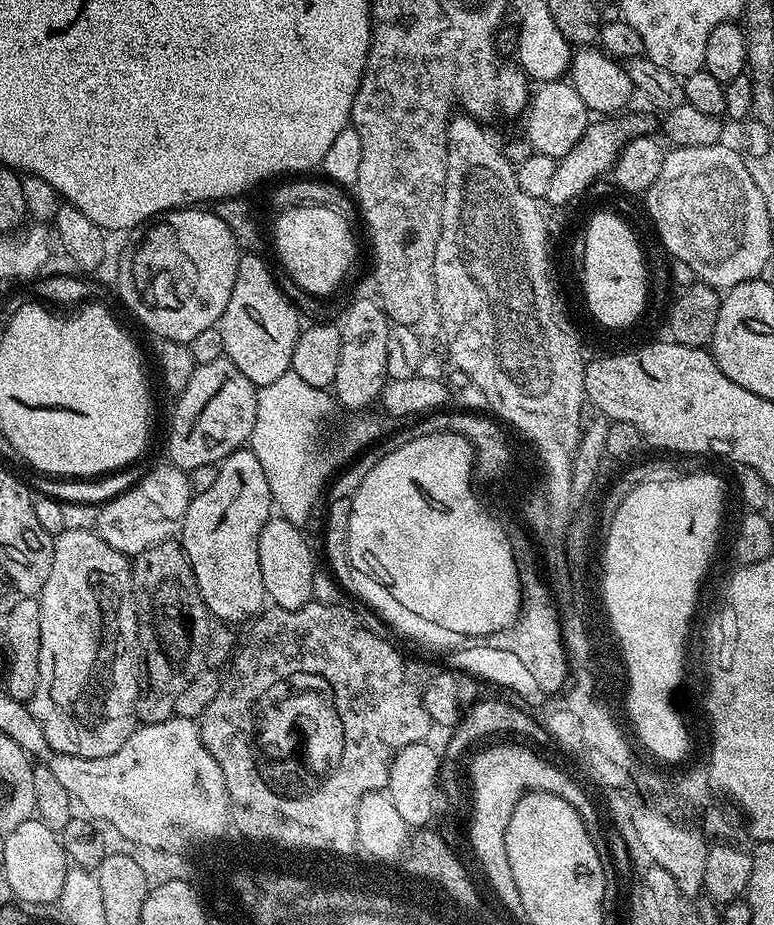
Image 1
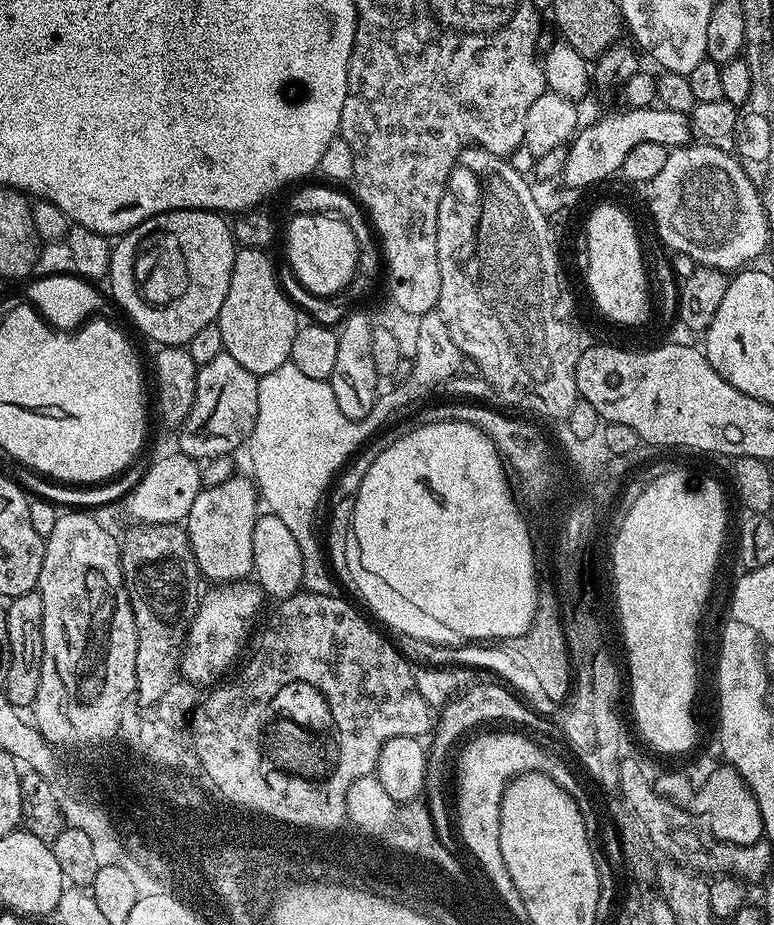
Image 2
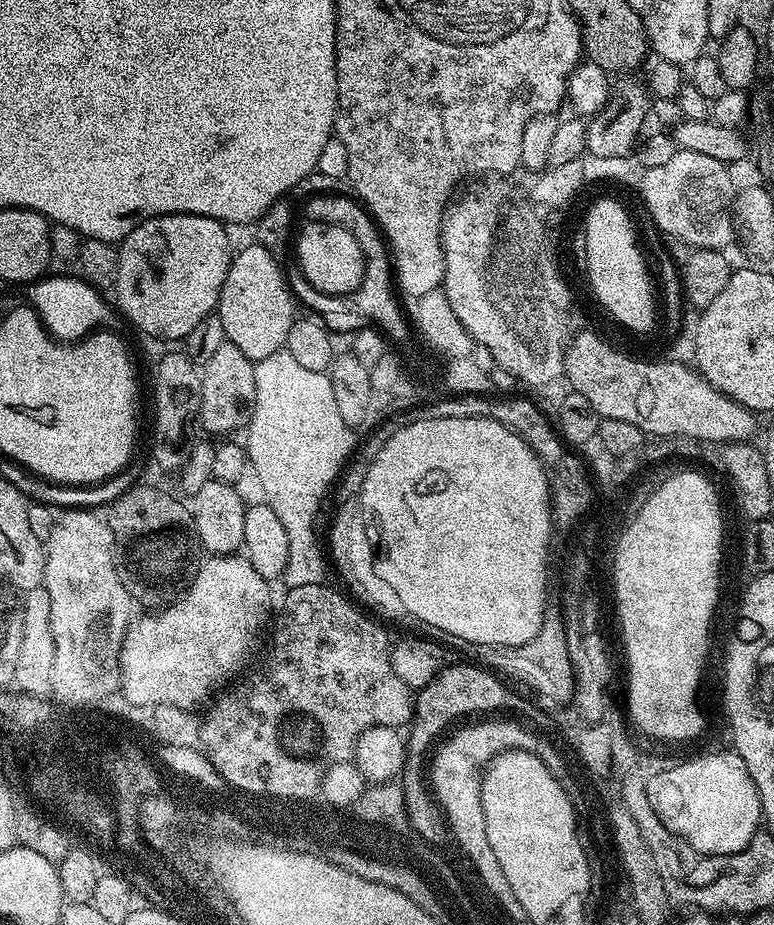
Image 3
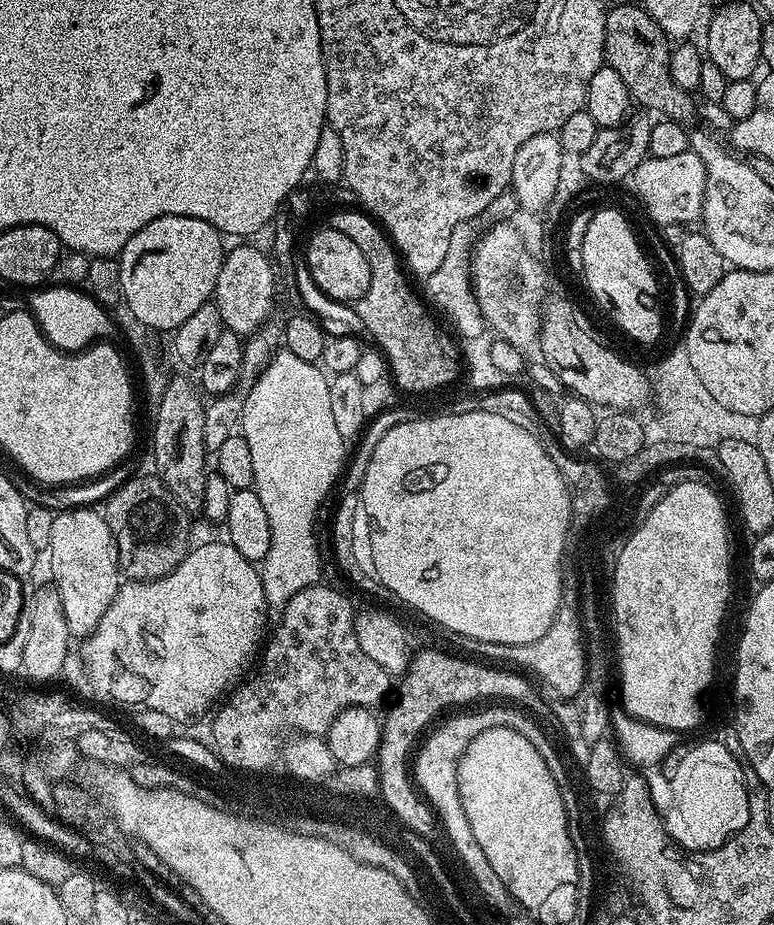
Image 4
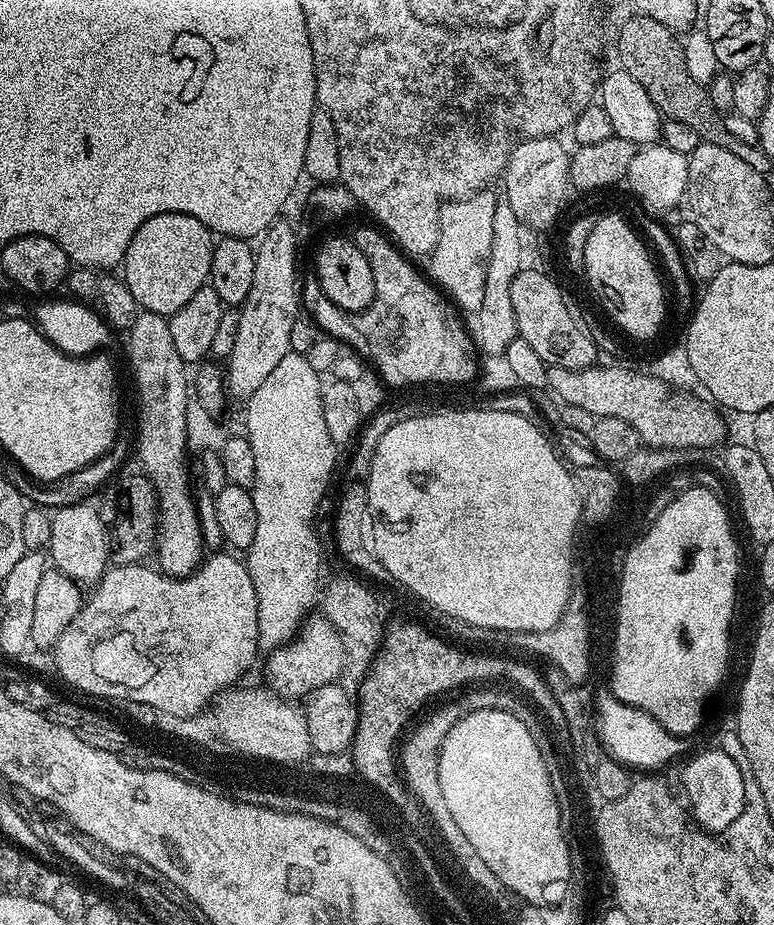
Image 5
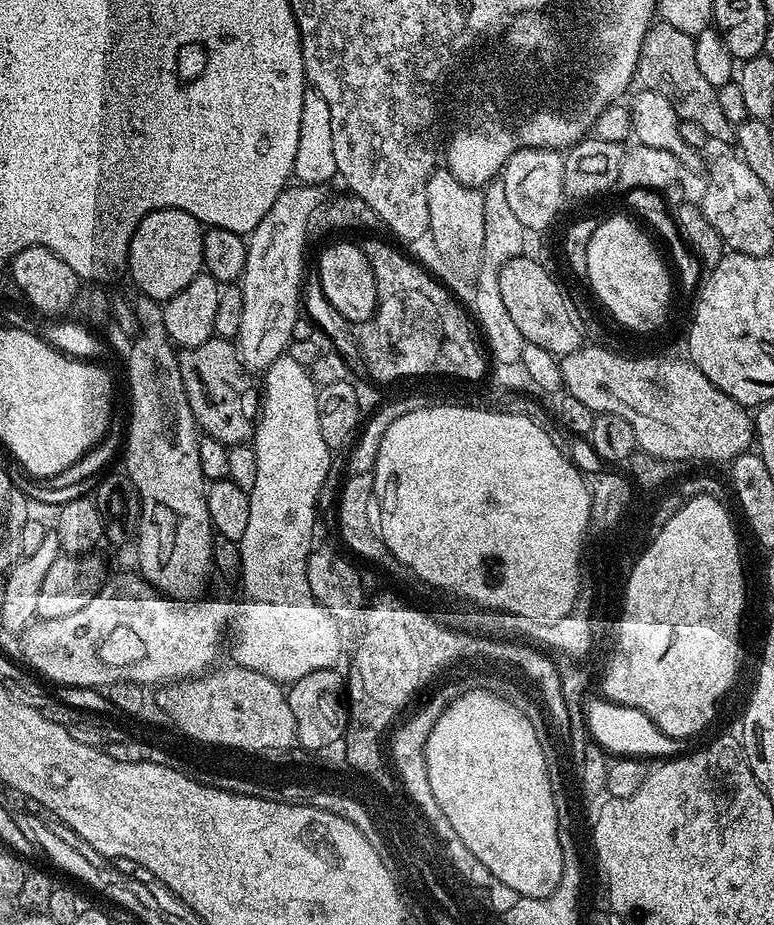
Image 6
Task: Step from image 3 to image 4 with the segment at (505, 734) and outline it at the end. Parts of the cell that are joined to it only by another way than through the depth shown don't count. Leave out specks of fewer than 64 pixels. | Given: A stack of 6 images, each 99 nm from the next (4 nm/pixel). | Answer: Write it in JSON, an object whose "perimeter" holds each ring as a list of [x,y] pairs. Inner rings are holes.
{"perimeter":[[[504,711],[497,715],[458,712],[441,719],[423,737],[422,743],[415,749],[414,763],[417,765],[417,772],[419,772],[420,784],[424,785],[424,788],[428,790],[428,796],[431,796],[437,808],[440,808],[444,823],[452,833],[452,838],[456,840],[456,847],[460,853],[464,853],[468,867],[475,873],[476,879],[480,880],[481,885],[490,885],[501,889],[503,887],[501,879],[498,878],[498,874],[494,874],[494,866],[490,866],[486,854],[482,854],[482,846],[478,846],[478,838],[474,838],[474,830],[470,830],[470,822],[466,818],[466,810],[462,806],[462,798],[458,790],[458,766],[461,754],[468,749],[470,742],[478,733],[485,732],[488,725],[494,722],[512,724],[513,727],[520,728],[522,732],[525,732],[526,736],[532,737],[532,742],[536,744],[537,748],[540,748],[540,752],[543,752],[544,756],[547,756],[552,772],[556,772],[556,776],[560,776],[560,764],[556,764],[556,756],[552,756],[552,748],[548,746],[548,741],[544,740],[544,736],[536,732],[536,728],[531,728],[528,723],[516,720],[514,713]]]}

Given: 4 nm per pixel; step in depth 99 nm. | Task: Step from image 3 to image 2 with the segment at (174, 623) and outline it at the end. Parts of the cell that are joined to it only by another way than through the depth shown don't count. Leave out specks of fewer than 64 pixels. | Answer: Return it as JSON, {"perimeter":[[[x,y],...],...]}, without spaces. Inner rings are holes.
{"perimeter":[[[240,582],[235,586],[216,586],[213,592],[203,597],[200,608],[192,623],[188,625],[188,639],[184,650],[188,653],[185,668],[192,679],[215,682],[218,674],[228,667],[233,656],[236,656],[240,628],[247,626],[251,620],[261,615],[260,603],[266,600],[263,592],[252,582]]]}

